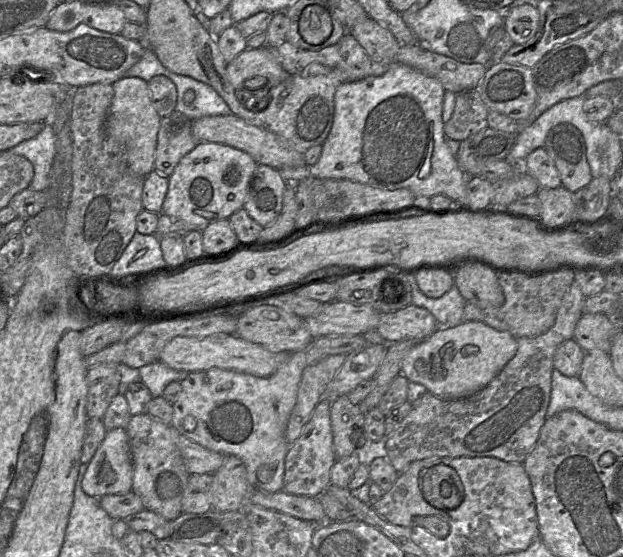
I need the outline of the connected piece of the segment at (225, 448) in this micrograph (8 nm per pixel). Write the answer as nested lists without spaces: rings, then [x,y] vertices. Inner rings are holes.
[[[327,335],[314,338],[305,348],[291,353],[289,359],[270,376],[258,377],[233,370],[210,368],[188,373],[181,381],[181,391],[172,403],[172,427],[190,440],[226,456],[240,458],[247,470],[249,484],[268,493],[283,490],[285,457],[289,444],[285,437],[288,418],[295,406],[298,387],[304,370],[320,359],[333,354],[348,355],[363,349],[369,342],[364,335]]]

